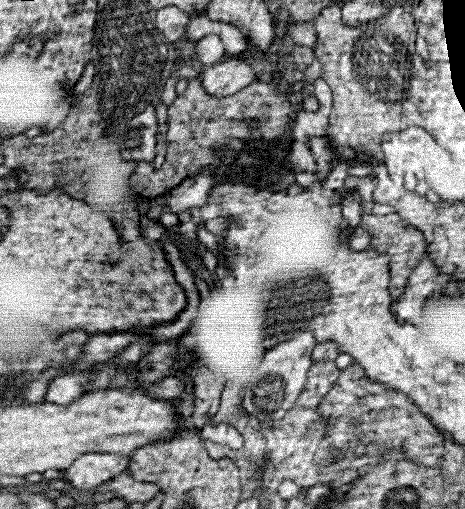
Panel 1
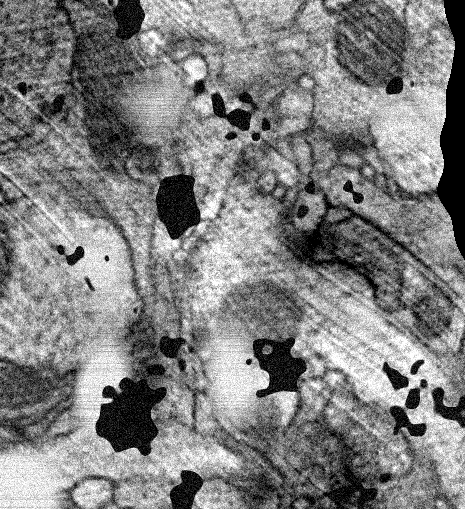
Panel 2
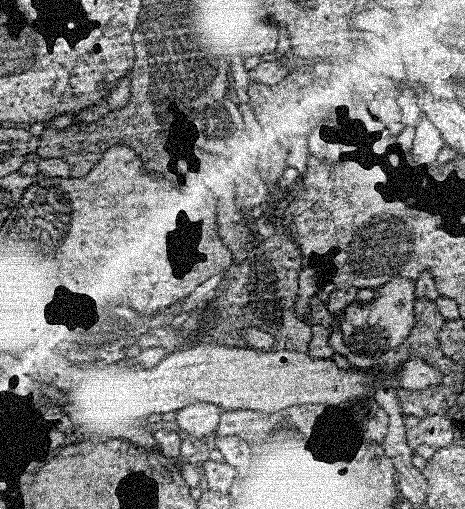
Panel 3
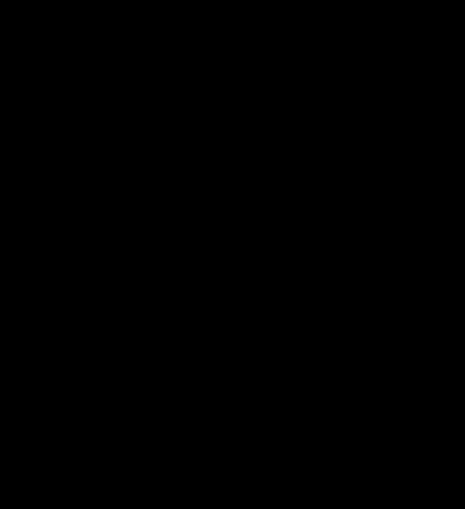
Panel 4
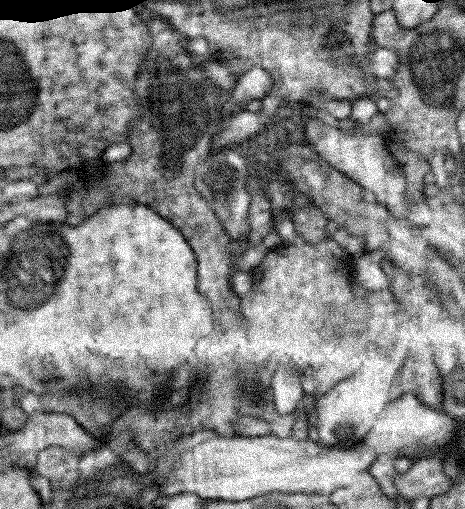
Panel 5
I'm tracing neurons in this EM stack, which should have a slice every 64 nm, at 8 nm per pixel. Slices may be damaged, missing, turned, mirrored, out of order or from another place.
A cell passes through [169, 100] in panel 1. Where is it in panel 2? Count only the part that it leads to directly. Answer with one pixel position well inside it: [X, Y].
[171, 71]

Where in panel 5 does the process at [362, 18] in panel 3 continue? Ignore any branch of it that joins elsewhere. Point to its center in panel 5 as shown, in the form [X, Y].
[385, 63]

